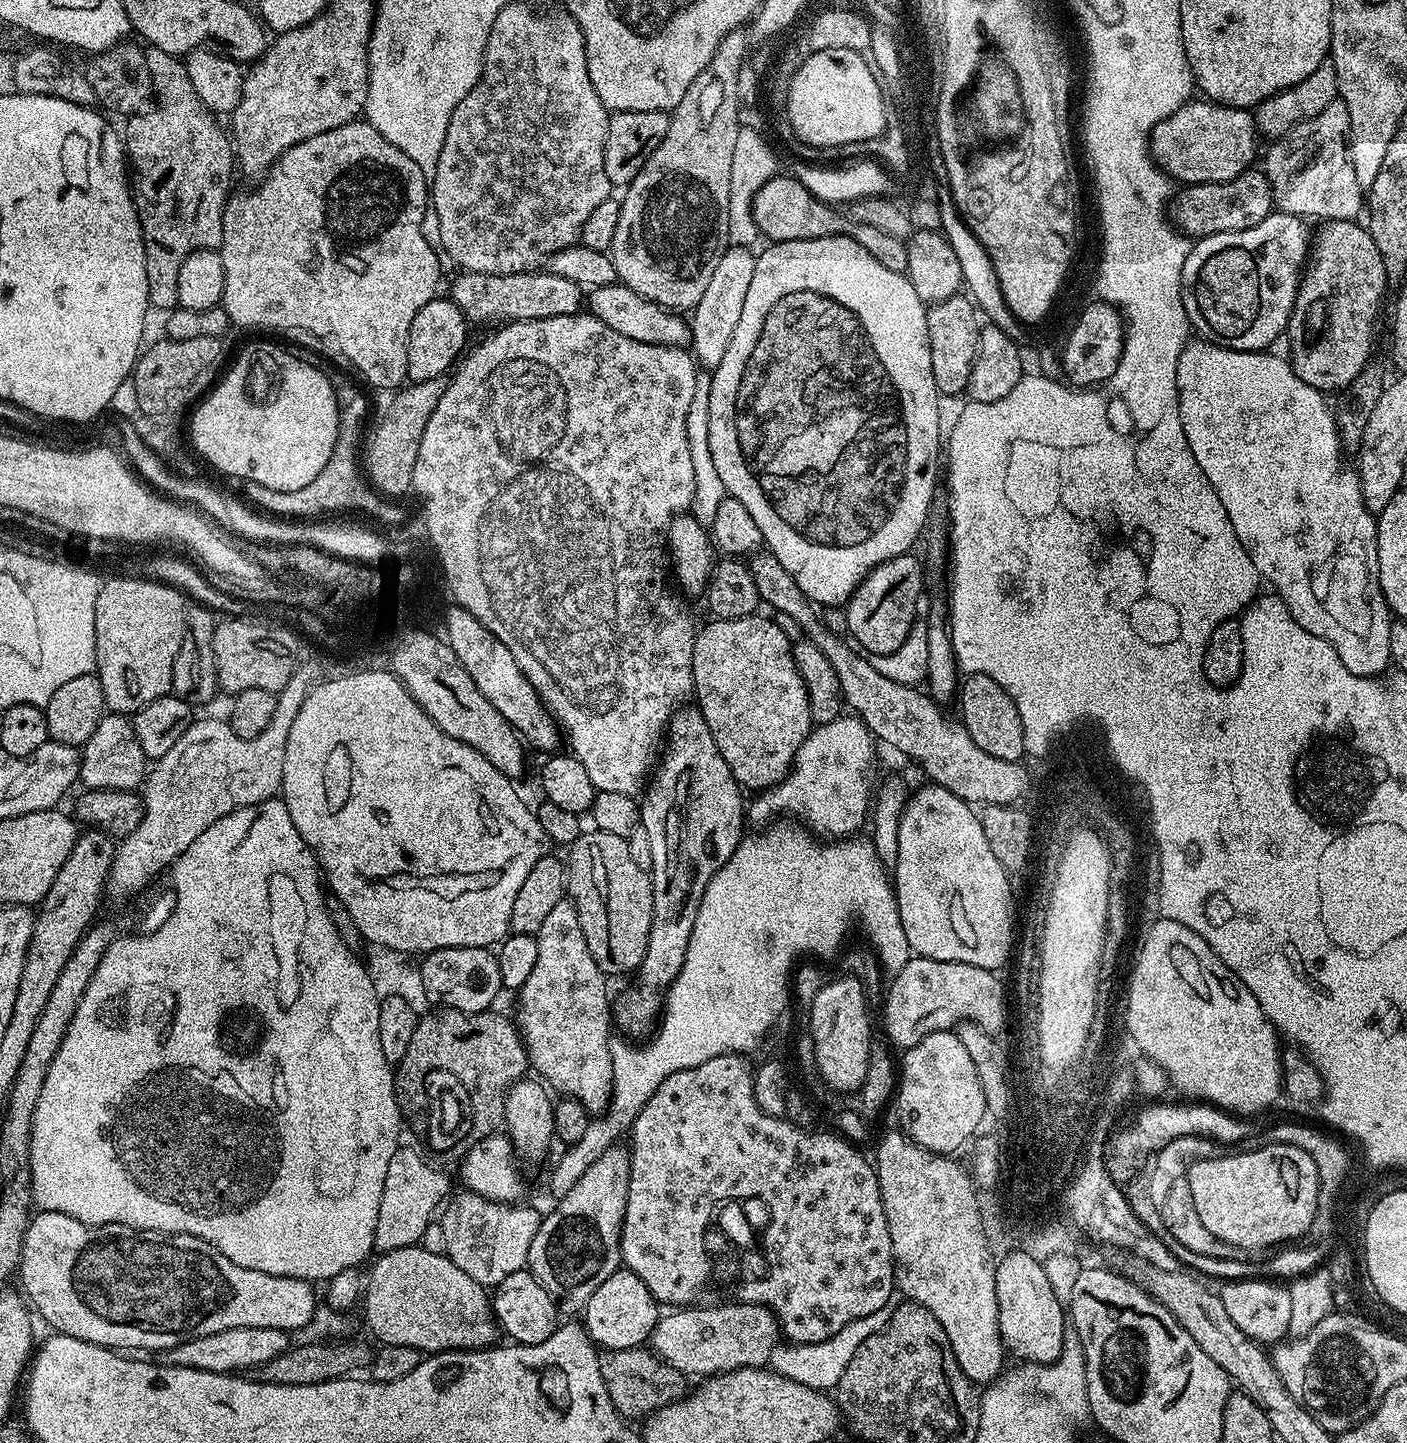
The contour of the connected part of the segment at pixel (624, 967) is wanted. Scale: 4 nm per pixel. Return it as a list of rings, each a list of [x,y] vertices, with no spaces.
[[[599,830],[581,831],[581,834],[575,842],[567,849],[566,855],[566,892],[572,901],[572,905],[578,910],[578,922],[582,922],[582,934],[586,934],[586,946],[590,946],[590,954],[594,954],[594,962],[598,962],[598,966],[604,971],[605,977],[624,976],[627,972],[635,973],[639,969],[642,958],[648,949],[648,939],[650,938],[650,926],[654,918],[654,894],[652,893],[652,877],[649,873],[643,872],[638,866],[638,862],[634,862],[634,858],[630,858],[630,850],[628,849],[628,841],[625,837],[618,834],[606,834]]]

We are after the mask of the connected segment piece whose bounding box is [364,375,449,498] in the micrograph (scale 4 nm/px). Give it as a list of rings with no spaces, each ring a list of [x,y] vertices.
[[[443,375],[427,379],[426,382],[409,383],[393,395],[395,397],[374,430],[370,449],[367,447],[364,452],[367,479],[381,495],[401,498],[400,496],[411,491],[422,433],[435,407],[441,401],[442,394],[448,388],[448,381],[449,379]]]

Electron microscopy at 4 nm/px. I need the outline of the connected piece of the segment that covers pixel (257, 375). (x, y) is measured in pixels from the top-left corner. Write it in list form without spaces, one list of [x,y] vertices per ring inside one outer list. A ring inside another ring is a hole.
[[[248,344],[236,356],[236,361],[215,381],[214,387],[195,405],[192,416],[192,444],[217,468],[228,476],[237,476],[240,482],[260,484],[270,490],[302,490],[302,486],[314,482],[322,471],[322,466],[330,462],[330,454],[334,450],[334,442],[338,438],[338,402],[334,394],[334,386],[330,386],[327,371],[322,367],[315,368],[308,360],[279,348],[276,344]]]

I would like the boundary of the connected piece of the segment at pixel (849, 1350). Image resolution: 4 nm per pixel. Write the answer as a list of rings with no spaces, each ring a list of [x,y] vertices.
[[[887,1307],[882,1310],[874,1310],[874,1314],[866,1314],[866,1318],[858,1318],[838,1334],[826,1338],[826,1342],[814,1342],[813,1344],[793,1344],[791,1342],[781,1343],[780,1347],[774,1350],[770,1361],[770,1367],[773,1372],[782,1374],[794,1382],[802,1382],[802,1386],[819,1388],[821,1390],[835,1389],[836,1384],[842,1378],[842,1373],[846,1366],[850,1366],[850,1358],[854,1358],[854,1350],[862,1346],[870,1334],[878,1334],[888,1325],[888,1320],[892,1316],[892,1308]]]

